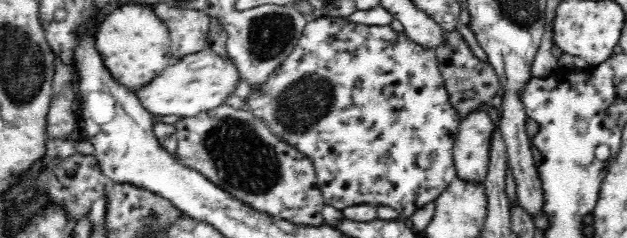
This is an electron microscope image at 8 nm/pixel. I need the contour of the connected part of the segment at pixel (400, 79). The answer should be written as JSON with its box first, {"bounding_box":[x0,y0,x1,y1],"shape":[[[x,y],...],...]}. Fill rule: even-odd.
{"bounding_box":[244,16,463,221],"shape":[[[324,16],[320,19],[308,19],[300,43],[294,47],[294,51],[290,53],[286,61],[281,62],[277,68],[274,68],[274,71],[270,72],[266,83],[250,91],[250,95],[244,99],[244,109],[264,123],[275,137],[294,147],[311,163],[317,175],[317,184],[322,192],[324,203],[339,210],[362,204],[392,207],[396,209],[401,219],[407,221],[425,203],[434,202],[442,191],[457,178],[453,149],[463,119],[458,110],[454,108],[454,104],[450,104],[448,93],[437,64],[435,51],[412,41],[404,30],[398,33],[390,25],[348,23],[343,18]]]}

